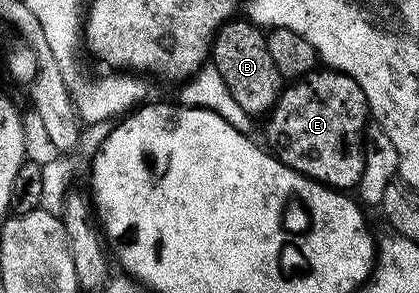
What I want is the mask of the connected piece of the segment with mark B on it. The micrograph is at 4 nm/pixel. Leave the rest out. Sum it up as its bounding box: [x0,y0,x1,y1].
[212,18,284,112]

